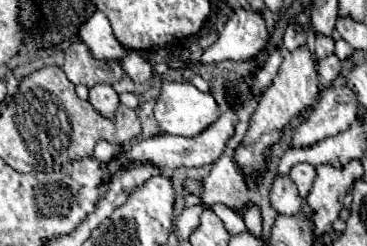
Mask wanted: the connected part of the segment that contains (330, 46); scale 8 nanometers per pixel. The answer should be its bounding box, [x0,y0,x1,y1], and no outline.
[316,33,334,59]

